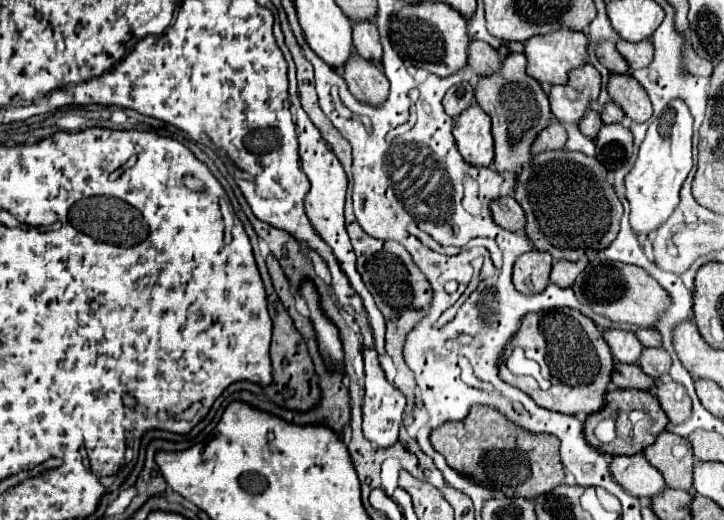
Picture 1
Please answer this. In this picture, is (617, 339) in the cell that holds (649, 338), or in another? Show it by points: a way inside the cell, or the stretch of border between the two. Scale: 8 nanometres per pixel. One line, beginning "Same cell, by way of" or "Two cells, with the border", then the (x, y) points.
Two cells, with the border (634, 329), (636, 333), (636, 338), (638, 338), (638, 340), (642, 343), (642, 346), (645, 347)

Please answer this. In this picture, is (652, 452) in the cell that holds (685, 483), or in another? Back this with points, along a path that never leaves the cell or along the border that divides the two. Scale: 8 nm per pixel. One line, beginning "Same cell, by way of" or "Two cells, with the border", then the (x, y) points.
Same cell, by way of (673, 462)

